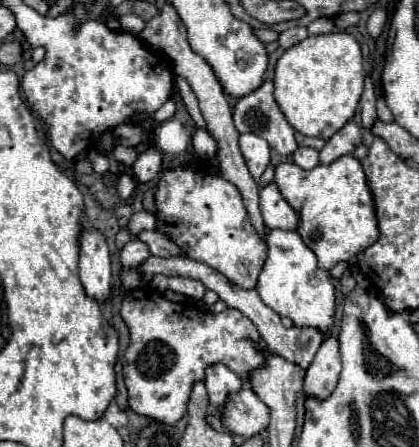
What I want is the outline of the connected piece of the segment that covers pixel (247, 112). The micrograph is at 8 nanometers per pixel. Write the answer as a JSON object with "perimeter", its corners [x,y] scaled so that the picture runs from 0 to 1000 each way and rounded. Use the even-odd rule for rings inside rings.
{"perimeter":[[[635,181],[597,213],[568,221],[558,239],[558,280],[573,298],[621,302],[668,347],[697,347],[711,333],[702,289],[673,257],[649,208],[654,190]]]}

